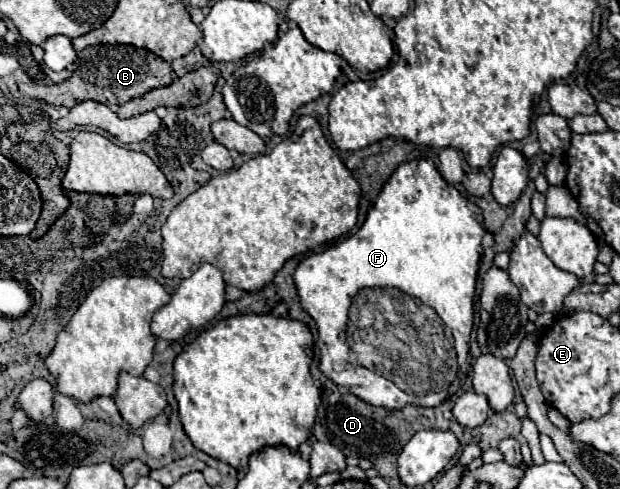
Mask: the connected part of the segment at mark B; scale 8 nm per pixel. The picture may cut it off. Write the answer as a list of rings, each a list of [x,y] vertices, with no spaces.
[[[97,44],[87,46],[77,54],[77,66],[69,80],[53,86],[43,86],[37,82],[19,84],[19,92],[27,94],[29,98],[39,98],[55,106],[67,106],[73,108],[75,104],[83,100],[97,100],[101,104],[125,104],[131,98],[143,96],[145,92],[153,88],[161,88],[173,82],[173,70],[171,64],[163,58],[155,56],[149,50],[135,48],[135,46],[119,46],[119,44]]]

